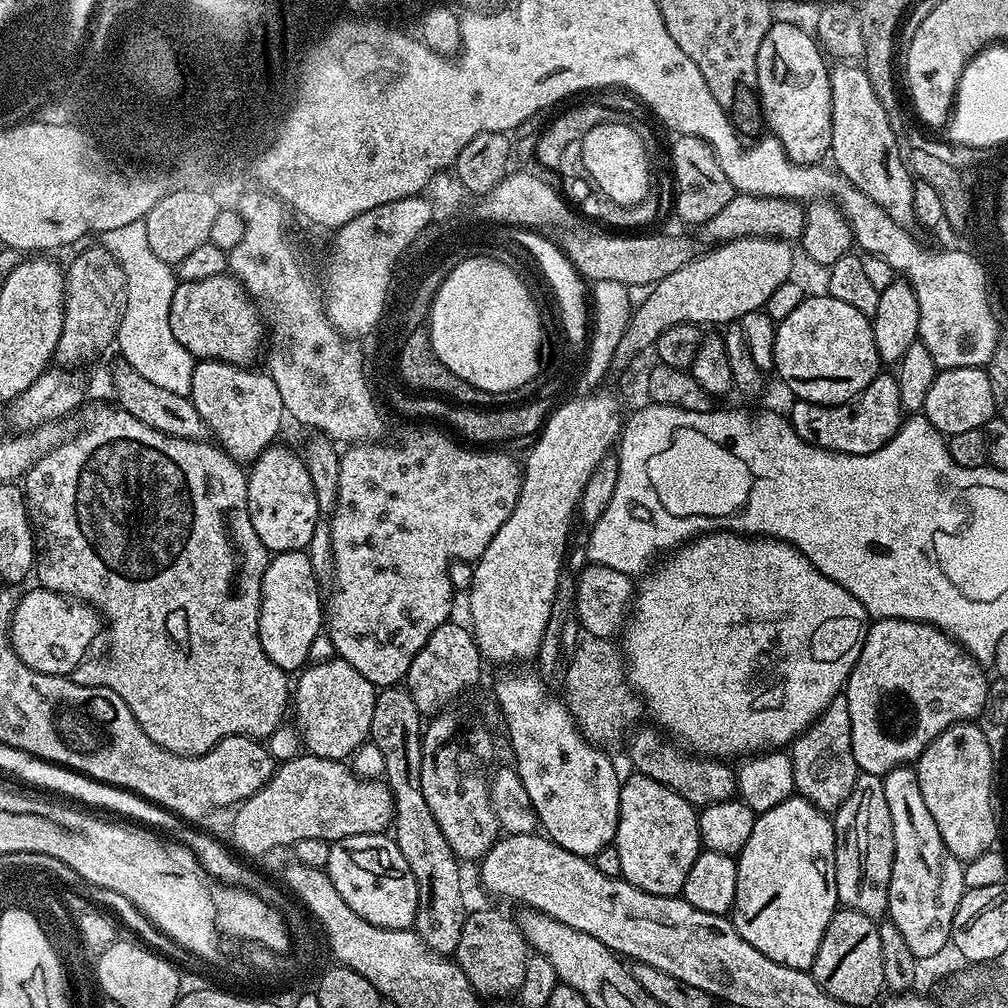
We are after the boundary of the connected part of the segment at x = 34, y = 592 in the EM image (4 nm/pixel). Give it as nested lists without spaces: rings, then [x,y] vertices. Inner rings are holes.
[[[33,586],[25,596],[21,595],[16,604],[16,612],[12,616],[12,644],[16,653],[18,654],[22,662],[26,662],[26,666],[30,666],[30,670],[38,670],[42,674],[54,674],[55,676],[67,676],[71,677],[72,671],[81,664],[84,660],[84,655],[86,650],[92,643],[97,640],[101,635],[102,626],[99,620],[99,617],[87,606],[84,604],[76,603],[74,600],[70,599],[67,596],[60,596],[57,592],[51,592],[45,588],[39,586]]]

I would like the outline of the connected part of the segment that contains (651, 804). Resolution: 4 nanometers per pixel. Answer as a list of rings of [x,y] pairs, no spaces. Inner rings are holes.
[[[632,774],[620,786],[620,817],[614,847],[622,861],[620,876],[655,896],[680,896],[686,874],[702,851],[700,818],[686,798],[654,778]]]

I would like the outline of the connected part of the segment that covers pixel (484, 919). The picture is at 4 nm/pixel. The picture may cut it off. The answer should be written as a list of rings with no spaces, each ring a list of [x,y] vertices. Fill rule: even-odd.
[[[480,908],[477,912],[469,911],[465,915],[462,938],[458,938],[454,959],[477,996],[508,998],[519,993],[529,955],[529,943],[515,919],[512,921],[492,908]]]

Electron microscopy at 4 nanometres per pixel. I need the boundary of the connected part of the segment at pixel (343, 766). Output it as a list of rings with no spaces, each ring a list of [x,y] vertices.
[[[301,754],[293,758],[293,760],[283,761],[273,772],[272,777],[266,782],[266,786],[262,786],[262,790],[258,790],[248,800],[243,801],[235,809],[236,817],[232,820],[232,840],[237,853],[248,856],[264,856],[271,848],[284,848],[287,846],[295,846],[298,842],[302,842],[306,838],[318,838],[319,840],[327,840],[329,842],[333,840],[341,840],[342,838],[350,838],[351,836],[357,836],[358,834],[384,834],[393,827],[396,819],[396,811],[394,810],[394,798],[392,792],[388,789],[387,783],[383,779],[377,778],[375,780],[365,780],[363,776],[352,772],[348,769],[349,765],[343,760],[327,760],[326,758],[318,758],[311,754]]]

